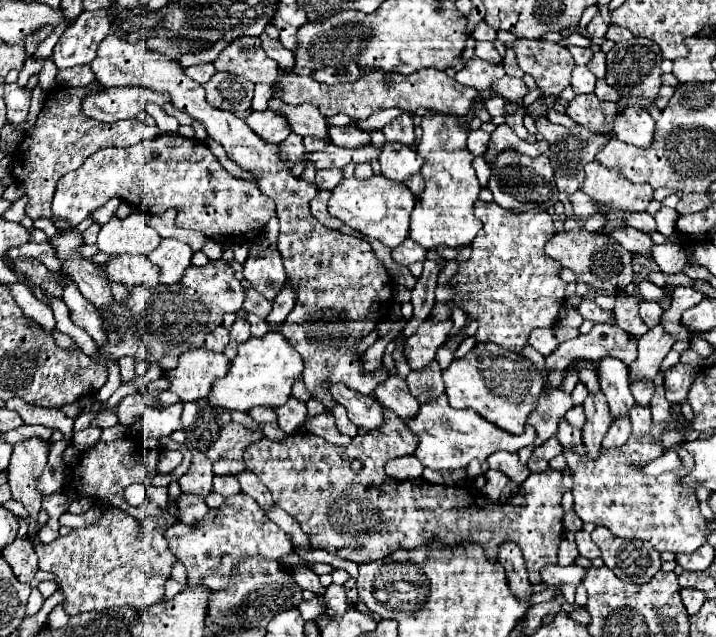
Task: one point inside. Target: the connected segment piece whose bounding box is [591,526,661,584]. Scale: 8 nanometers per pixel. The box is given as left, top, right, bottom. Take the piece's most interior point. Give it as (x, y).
(635, 561)

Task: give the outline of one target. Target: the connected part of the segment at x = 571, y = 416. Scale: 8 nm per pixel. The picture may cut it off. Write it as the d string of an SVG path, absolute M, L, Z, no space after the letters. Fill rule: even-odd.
M577 405L571 408L571 410L569 410L567 414L565 414L565 419L574 428L581 430L586 423L586 417L582 405Z

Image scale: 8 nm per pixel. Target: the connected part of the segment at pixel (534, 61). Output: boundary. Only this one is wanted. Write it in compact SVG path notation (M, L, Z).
M517 38L511 42L517 58L517 66L535 78L545 96L559 96L571 82L571 70L575 66L569 50L555 42L529 42Z

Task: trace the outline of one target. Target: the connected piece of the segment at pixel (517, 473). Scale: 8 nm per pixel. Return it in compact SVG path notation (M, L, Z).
M495 452L495 454L491 454L491 456L487 458L487 462L489 462L489 468L507 474L507 476L513 478L515 482L523 482L523 480L527 478L527 474L529 474L529 468L519 462L519 456L517 456L517 454Z

